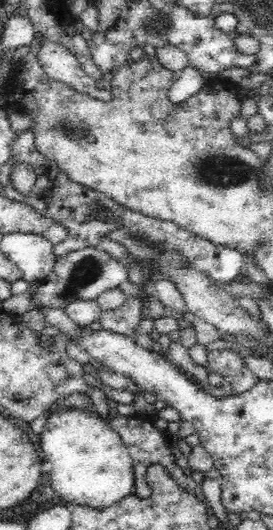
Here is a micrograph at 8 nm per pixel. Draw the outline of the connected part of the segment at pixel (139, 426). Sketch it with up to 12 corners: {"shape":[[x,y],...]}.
{"shape":[[143,416],[102,419],[135,463],[135,490],[148,498],[148,466],[162,465],[181,489],[199,482],[177,463],[163,430]]}

